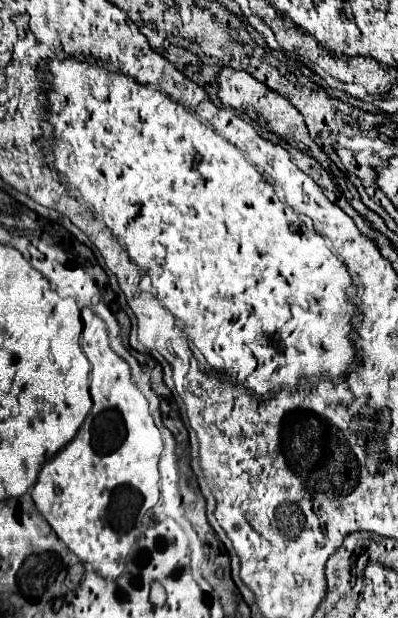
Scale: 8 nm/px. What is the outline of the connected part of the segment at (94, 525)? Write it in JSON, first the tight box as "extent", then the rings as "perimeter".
{"extent":[32,308,162,580],"perimeter":[[[82,308],[84,330],[80,336],[82,350],[92,364],[90,372],[90,394],[92,394],[92,410],[82,422],[78,434],[56,454],[52,456],[40,470],[38,482],[32,488],[32,500],[38,512],[48,520],[58,538],[82,560],[94,566],[94,570],[114,580],[124,570],[124,560],[140,536],[142,518],[150,510],[146,506],[154,506],[158,502],[158,456],[162,452],[160,430],[156,428],[148,400],[136,388],[130,378],[130,366],[122,360],[108,344],[108,334],[104,322],[90,310]]]}

